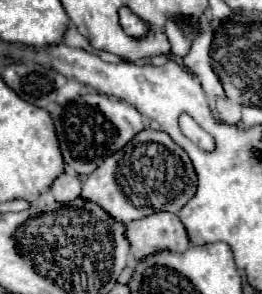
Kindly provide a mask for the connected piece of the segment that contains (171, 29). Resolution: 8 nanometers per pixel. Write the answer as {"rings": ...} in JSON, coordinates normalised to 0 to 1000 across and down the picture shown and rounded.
{"rings":[[[637,68],[630,82],[630,116],[645,129],[645,150],[653,150],[653,177],[668,190],[706,190],[721,177],[721,136],[698,122],[698,109],[683,102],[676,75],[668,68]]]}

